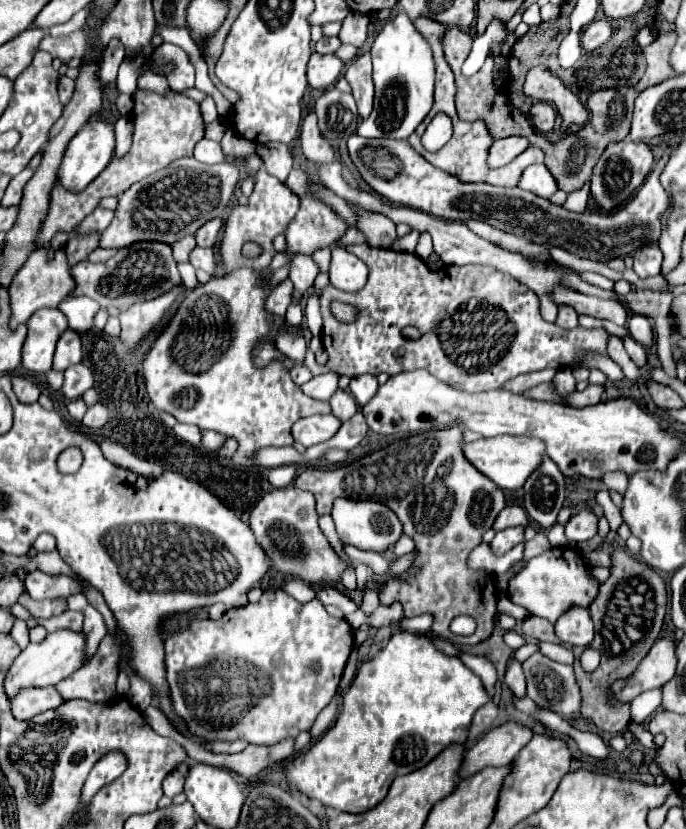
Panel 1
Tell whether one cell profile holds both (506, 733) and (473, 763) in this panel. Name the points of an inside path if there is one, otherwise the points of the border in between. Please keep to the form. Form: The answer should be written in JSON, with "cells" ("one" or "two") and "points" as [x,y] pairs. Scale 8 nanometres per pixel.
{"cells":"one","points":[[491,752]]}

